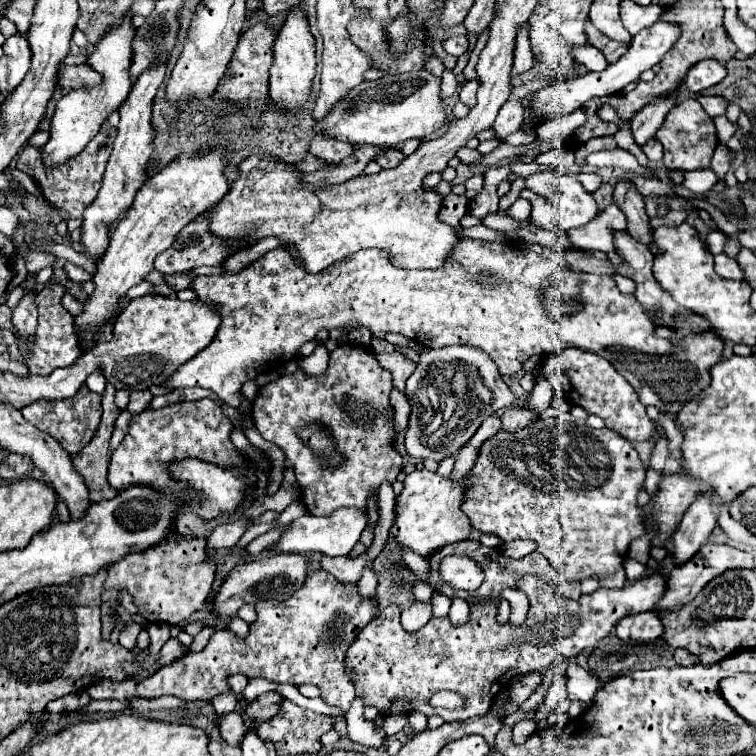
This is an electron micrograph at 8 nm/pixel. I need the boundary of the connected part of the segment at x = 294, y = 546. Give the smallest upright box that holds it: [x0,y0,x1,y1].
[270,509,366,555]

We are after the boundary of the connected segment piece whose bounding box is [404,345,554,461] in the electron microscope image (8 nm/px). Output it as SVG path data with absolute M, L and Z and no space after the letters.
M454 345L442 349L424 349L420 353L416 371L406 383L406 397L412 405L404 441L406 451L418 459L442 461L444 457L458 453L458 449L468 443L482 421L502 409L528 407L536 411L536 415L542 415L552 405L554 389L546 379L536 379L534 389L520 399L502 381L496 365L486 353L474 347Z

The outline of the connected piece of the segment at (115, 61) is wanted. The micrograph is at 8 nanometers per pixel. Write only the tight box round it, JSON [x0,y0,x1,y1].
[40,19,134,167]

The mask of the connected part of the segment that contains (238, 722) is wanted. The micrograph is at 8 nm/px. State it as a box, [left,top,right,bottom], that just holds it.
[220,711,248,747]

